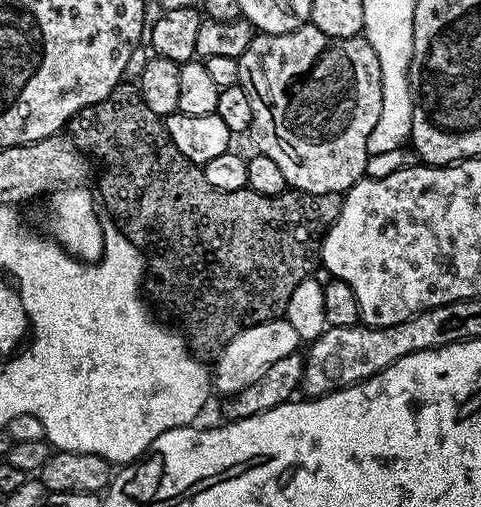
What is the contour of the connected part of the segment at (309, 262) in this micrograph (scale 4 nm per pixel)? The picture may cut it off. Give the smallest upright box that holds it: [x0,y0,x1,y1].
[67,82,342,357]

